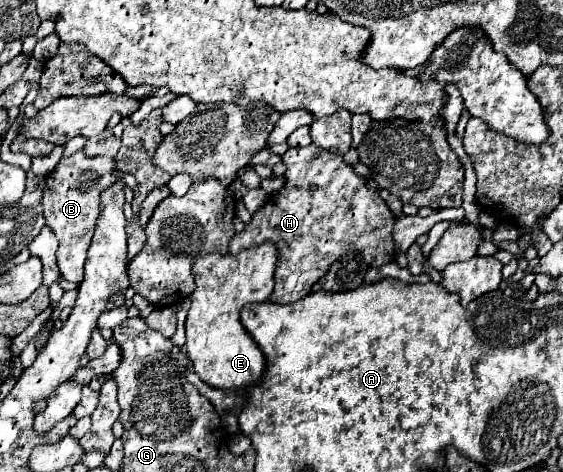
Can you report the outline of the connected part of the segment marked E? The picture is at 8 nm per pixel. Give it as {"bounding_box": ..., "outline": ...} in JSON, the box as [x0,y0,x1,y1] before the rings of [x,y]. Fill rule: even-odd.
{"bounding_box":[187,243,277,389],"outline":[[[263,243],[245,249],[239,257],[231,255],[203,255],[195,263],[195,291],[191,293],[191,309],[187,313],[187,355],[193,363],[193,371],[203,383],[221,389],[249,389],[263,381],[267,361],[259,345],[249,337],[241,325],[239,313],[247,303],[267,301],[273,293],[273,273],[277,263],[275,245]]]}

